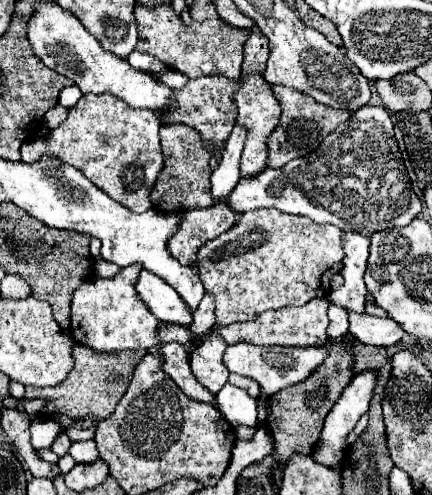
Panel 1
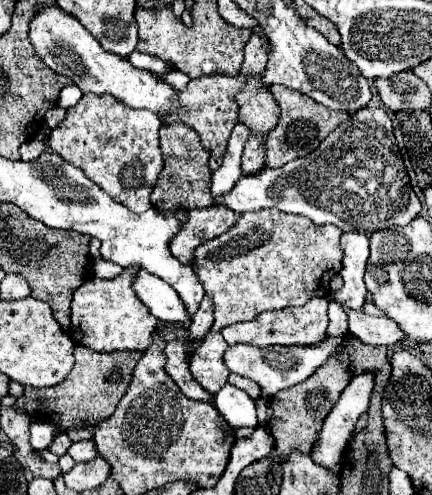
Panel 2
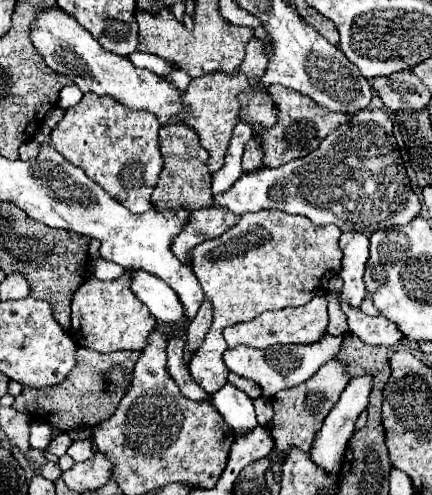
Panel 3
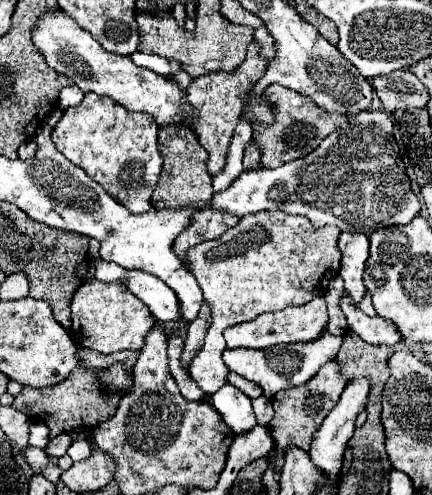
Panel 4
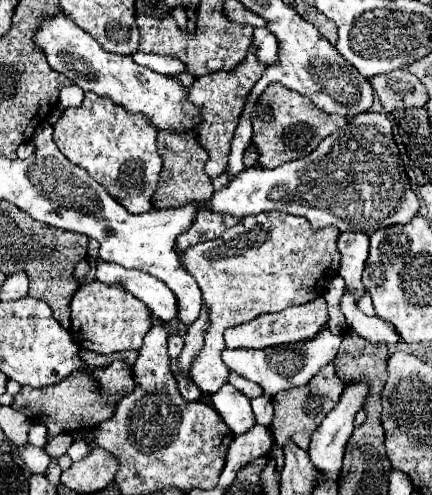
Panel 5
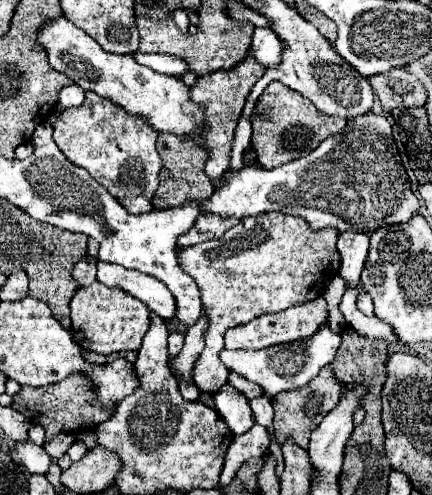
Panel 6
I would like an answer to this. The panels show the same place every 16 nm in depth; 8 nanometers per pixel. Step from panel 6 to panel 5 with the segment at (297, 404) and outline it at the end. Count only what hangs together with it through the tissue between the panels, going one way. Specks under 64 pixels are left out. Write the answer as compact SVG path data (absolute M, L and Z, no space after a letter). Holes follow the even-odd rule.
M326 364L318 376L314 376L304 388L292 388L286 392L280 392L272 398L274 406L274 420L272 420L272 432L278 442L278 446L284 446L284 442L292 440L300 448L308 450L310 434L320 426L324 416L338 404L340 394L344 390L344 382L336 376L332 364Z

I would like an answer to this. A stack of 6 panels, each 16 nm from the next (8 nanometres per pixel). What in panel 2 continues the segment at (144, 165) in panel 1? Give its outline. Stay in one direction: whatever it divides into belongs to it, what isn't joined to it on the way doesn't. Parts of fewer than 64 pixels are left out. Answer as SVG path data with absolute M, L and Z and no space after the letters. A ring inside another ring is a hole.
M84 94L82 100L74 108L68 108L66 120L62 120L62 124L58 124L50 132L50 142L43 143L43 145L33 145L36 144L33 140L24 142L20 146L20 158L26 162L36 160L42 151L46 148L52 148L66 162L82 168L84 174L92 182L96 182L106 194L110 194L116 202L124 204L132 212L146 212L152 208L150 194L152 194L156 180L158 180L158 174L162 170L162 166L160 166L160 144L158 144L160 126L162 126L160 120L148 110L132 110L108 94L106 96Z

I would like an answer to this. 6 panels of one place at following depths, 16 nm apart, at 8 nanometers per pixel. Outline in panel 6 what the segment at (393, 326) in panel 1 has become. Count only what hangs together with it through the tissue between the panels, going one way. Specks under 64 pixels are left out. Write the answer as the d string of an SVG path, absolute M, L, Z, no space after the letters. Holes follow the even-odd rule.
M346 288L346 294L340 302L340 312L344 314L346 322L360 332L362 336L368 336L372 340L386 340L388 344L396 342L396 336L392 332L390 325L380 322L376 316L364 316L358 308L356 308L356 292L352 292L352 288Z

